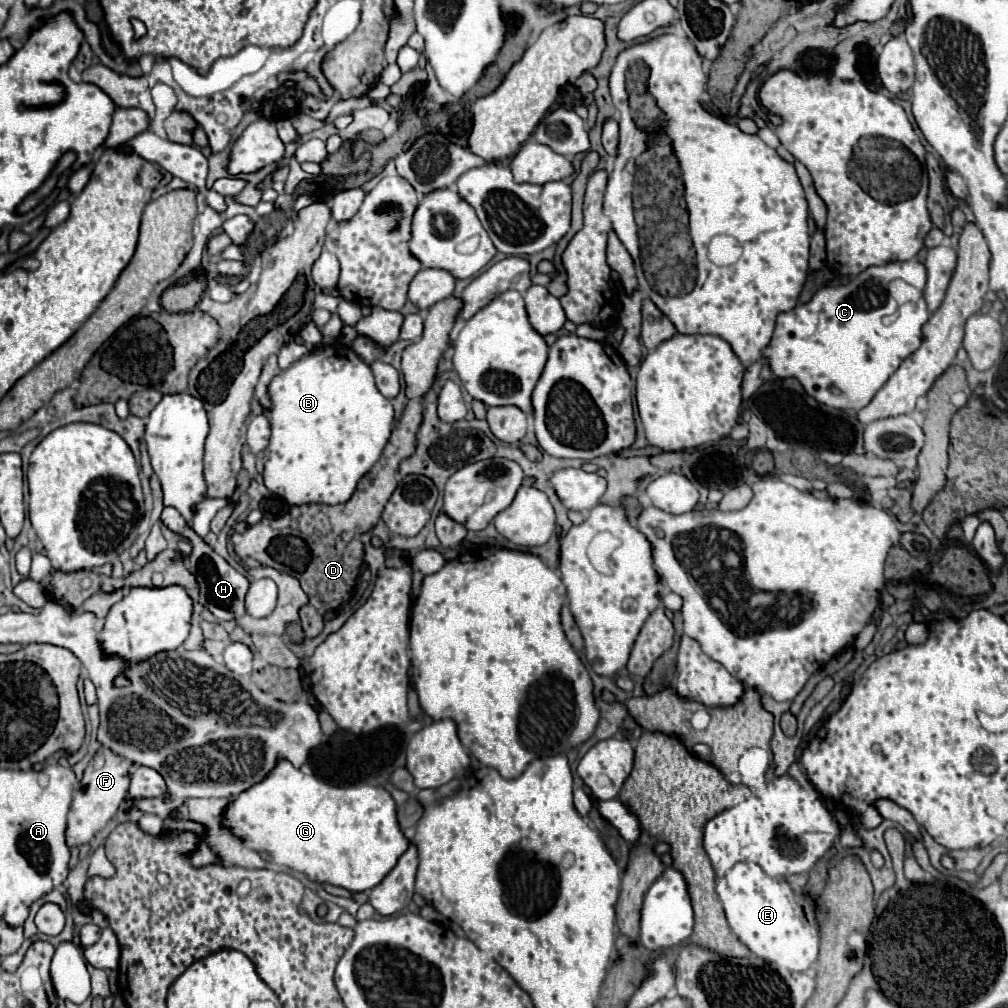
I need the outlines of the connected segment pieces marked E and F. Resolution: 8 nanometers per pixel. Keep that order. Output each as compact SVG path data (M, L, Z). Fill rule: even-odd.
M739 862L723 878L717 878L717 894L723 904L731 932L759 958L779 962L793 972L811 968L819 952L819 930L805 916L803 906L795 900L785 880L767 876L757 864Z
M101 748L93 756L93 760L89 762L89 766L79 782L79 790L75 790L75 796L73 796L69 814L67 814L65 840L67 840L69 848L87 844L115 816L115 812L119 810L119 806L127 794L129 770L131 770L131 762L119 754L113 754L109 748Z

